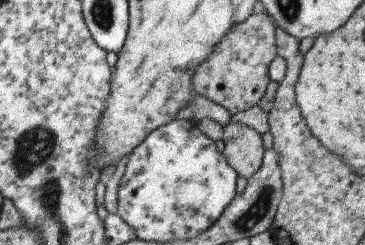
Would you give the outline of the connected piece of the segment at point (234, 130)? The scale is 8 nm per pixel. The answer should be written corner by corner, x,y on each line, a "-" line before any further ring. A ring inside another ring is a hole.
230,118
222,126
222,142
222,155
239,176
247,179
259,168
264,151
258,132

